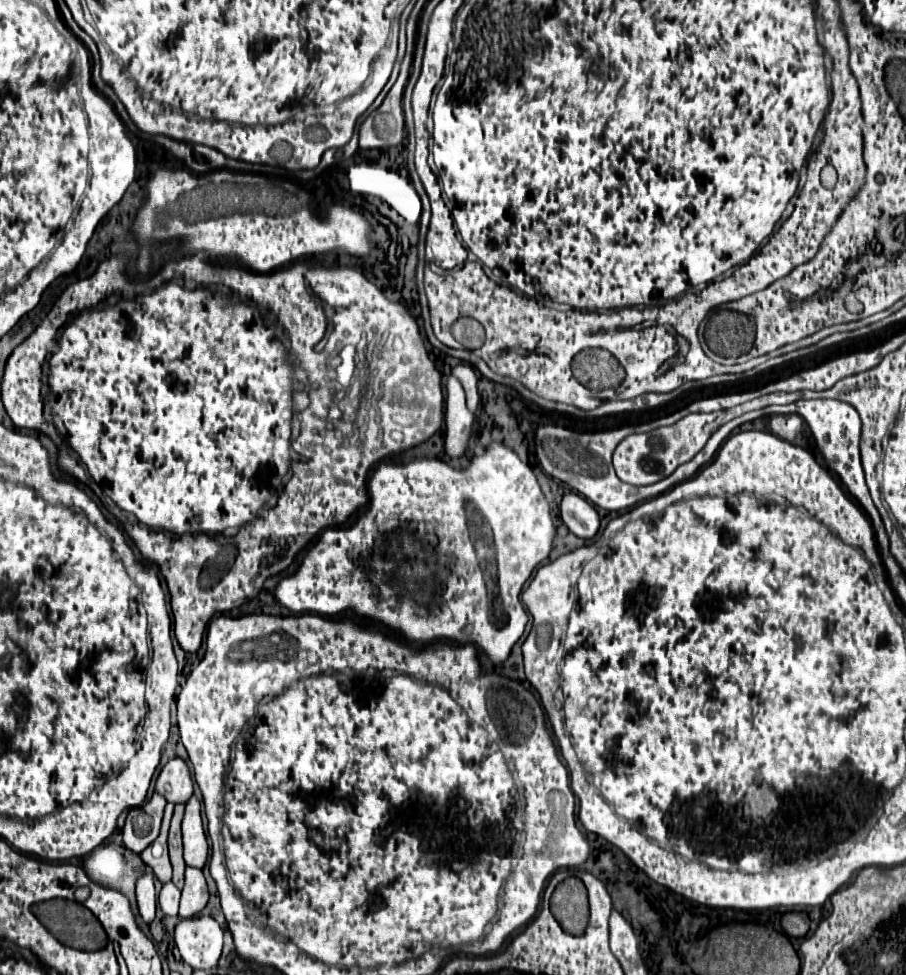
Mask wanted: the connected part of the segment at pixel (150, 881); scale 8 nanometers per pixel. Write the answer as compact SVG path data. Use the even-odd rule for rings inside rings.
M144 873L136 881L136 899L138 899L140 917L146 923L152 923L154 911L156 911L156 889L154 889L154 875L152 873Z

